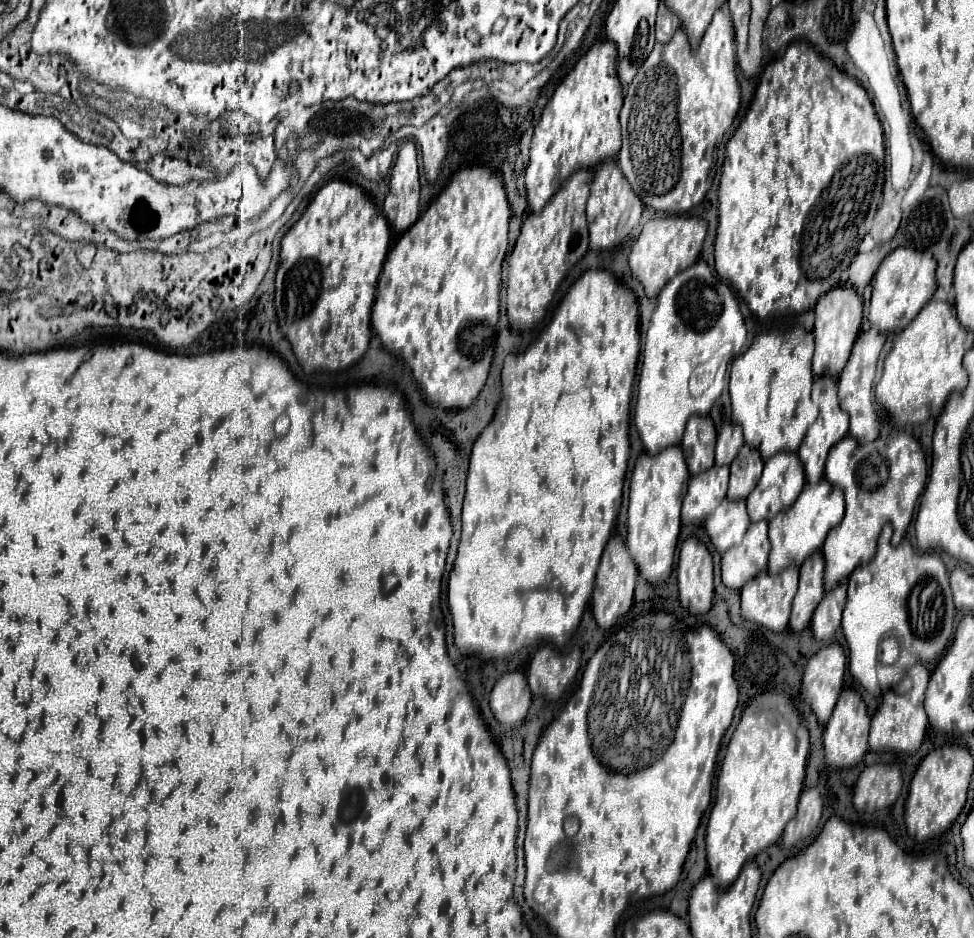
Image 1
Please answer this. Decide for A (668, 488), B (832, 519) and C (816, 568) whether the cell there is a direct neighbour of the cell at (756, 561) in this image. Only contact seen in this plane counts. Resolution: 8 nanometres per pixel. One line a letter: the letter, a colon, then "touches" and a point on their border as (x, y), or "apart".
A: apart
B: touches (770, 544)
C: apart

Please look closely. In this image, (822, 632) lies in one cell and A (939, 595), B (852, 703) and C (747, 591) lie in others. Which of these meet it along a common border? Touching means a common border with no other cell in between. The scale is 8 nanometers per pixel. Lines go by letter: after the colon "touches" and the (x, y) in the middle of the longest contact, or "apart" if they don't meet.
A: touches (845, 603)
B: apart
C: apart

